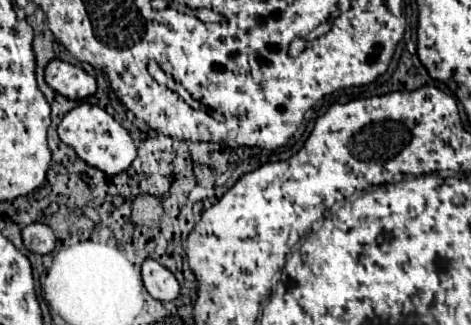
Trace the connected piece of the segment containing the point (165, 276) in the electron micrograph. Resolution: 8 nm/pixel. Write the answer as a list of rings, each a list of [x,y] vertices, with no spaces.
[[[146,259],[142,263],[142,279],[146,291],[158,301],[174,301],[180,293],[176,277],[154,259]]]

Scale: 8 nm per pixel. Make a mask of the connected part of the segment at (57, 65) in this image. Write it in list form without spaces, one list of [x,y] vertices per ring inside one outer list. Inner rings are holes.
[[[54,59],[46,67],[46,83],[60,95],[82,101],[96,93],[96,79],[88,75],[84,69],[70,65],[66,61]]]

